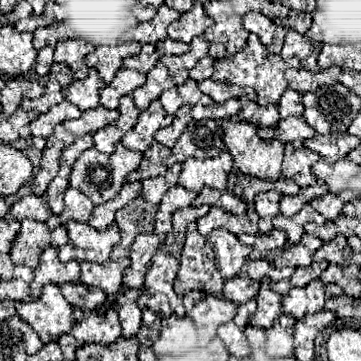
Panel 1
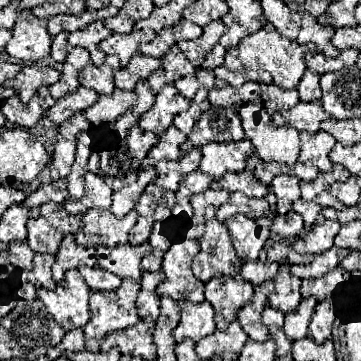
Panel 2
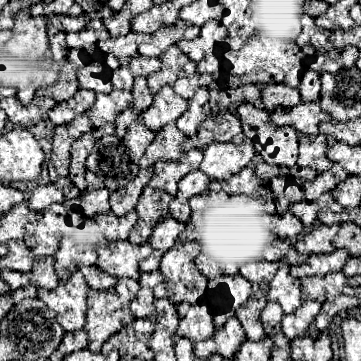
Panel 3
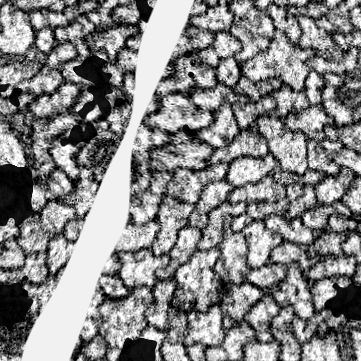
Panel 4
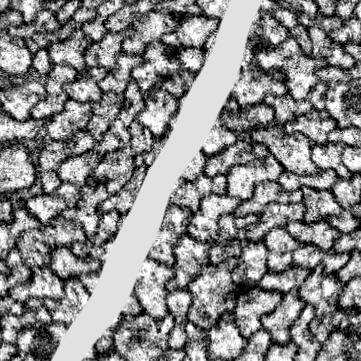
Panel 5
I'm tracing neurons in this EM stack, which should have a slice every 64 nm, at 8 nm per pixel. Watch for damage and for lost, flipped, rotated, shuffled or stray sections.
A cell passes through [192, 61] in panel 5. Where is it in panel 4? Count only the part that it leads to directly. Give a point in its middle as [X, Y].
[231, 71]

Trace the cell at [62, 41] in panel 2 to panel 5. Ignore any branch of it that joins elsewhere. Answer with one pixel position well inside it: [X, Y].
[42, 63]

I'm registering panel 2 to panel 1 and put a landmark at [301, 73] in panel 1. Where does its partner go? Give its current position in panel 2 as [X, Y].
[318, 56]

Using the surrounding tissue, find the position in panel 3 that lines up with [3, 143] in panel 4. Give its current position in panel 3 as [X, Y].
[22, 152]

